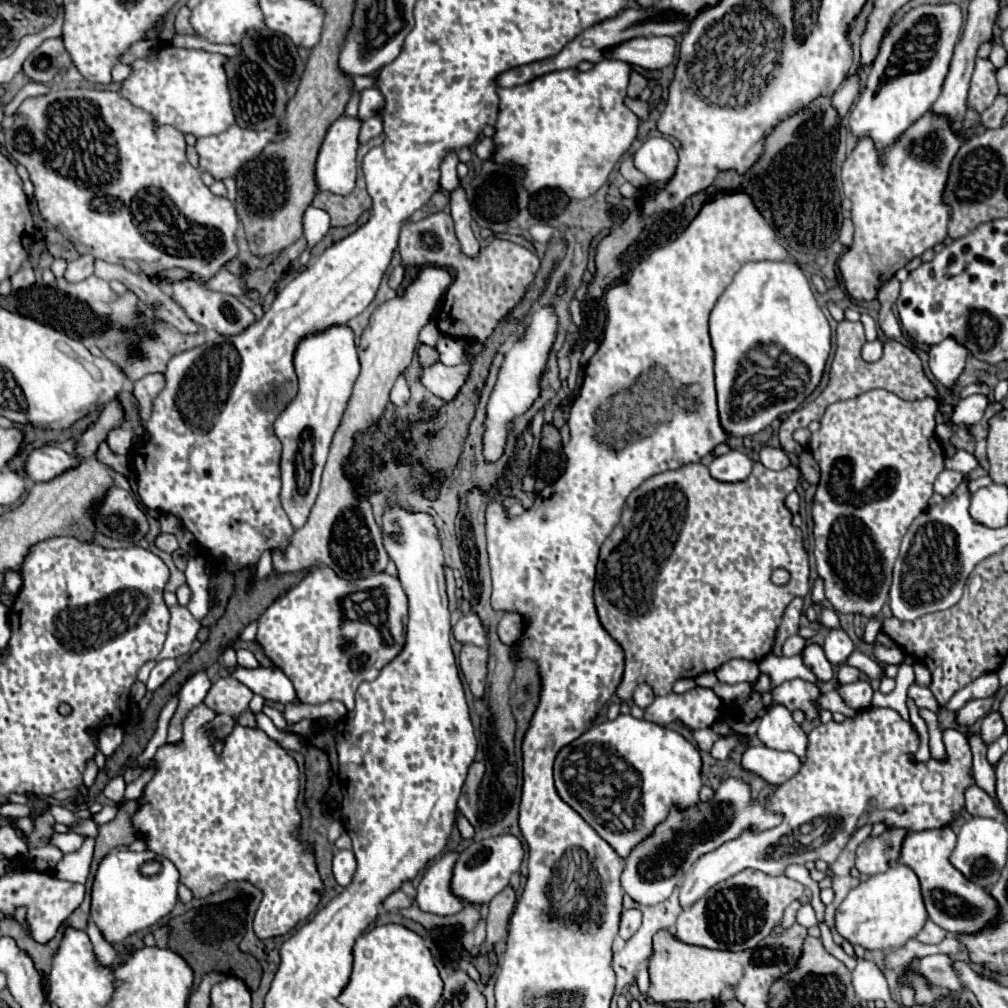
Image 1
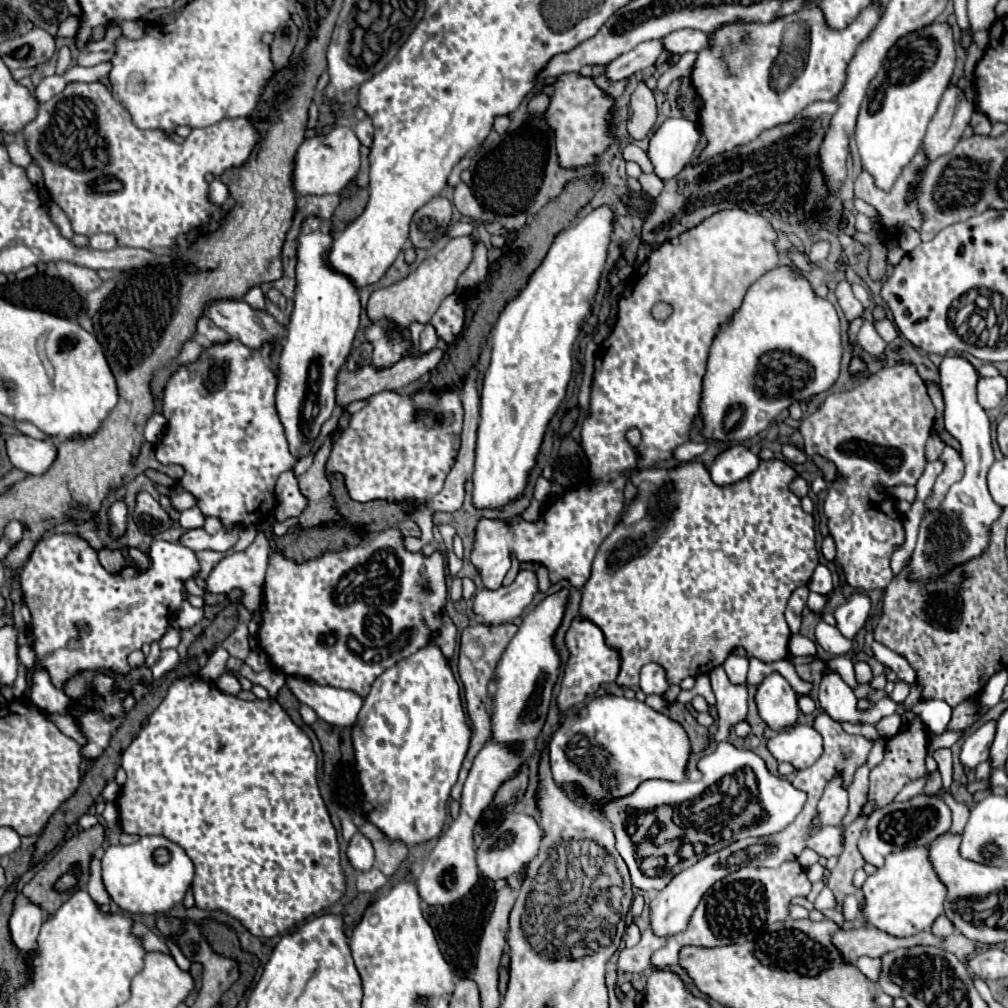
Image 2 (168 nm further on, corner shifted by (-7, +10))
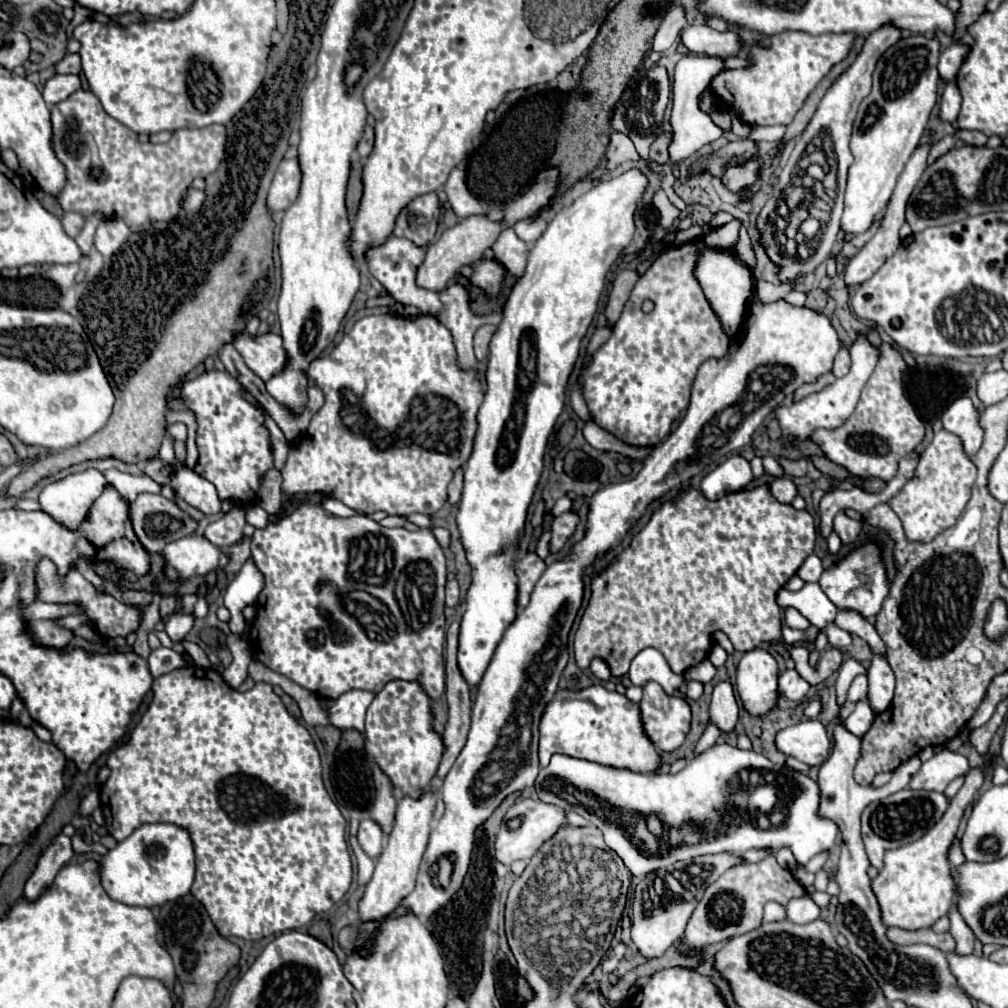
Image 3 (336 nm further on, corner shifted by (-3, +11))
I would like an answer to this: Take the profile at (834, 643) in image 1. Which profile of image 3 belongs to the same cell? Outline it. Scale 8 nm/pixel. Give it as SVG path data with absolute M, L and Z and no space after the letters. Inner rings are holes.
M872 537L854 545L844 557L836 559L832 567L822 571L818 585L838 609L854 609L864 617L874 617L882 609L882 603L890 591L890 581L878 541Z

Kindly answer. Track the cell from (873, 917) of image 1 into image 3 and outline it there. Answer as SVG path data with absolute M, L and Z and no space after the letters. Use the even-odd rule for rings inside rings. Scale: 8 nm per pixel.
M972 769L966 775L966 781L960 787L960 791L948 803L948 809L938 821L938 825L934 825L918 841L912 841L910 845L904 845L886 853L884 869L872 881L872 889L882 909L882 921L888 927L900 927L910 931L924 929L924 927L932 927L940 917L948 913L954 899L954 891L956 891L952 865L948 861L948 849L952 847L952 841L956 839L958 823L964 811L970 807L972 799L978 795L982 783L984 783L984 771Z

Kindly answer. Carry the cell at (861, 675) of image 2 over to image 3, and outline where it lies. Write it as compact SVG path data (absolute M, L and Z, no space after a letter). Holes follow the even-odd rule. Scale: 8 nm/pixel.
M858 675L858 677L852 681L852 685L850 685L850 691L848 691L848 701L858 703L858 701L866 699L866 693L868 693L866 675Z

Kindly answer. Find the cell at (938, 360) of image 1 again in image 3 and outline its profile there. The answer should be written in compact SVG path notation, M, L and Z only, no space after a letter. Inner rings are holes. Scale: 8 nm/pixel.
M964 395L956 399L940 417L946 431L958 435L964 443L964 449L970 453L970 457L976 455L976 451L982 445L982 429L978 425L980 411L972 405L972 401Z

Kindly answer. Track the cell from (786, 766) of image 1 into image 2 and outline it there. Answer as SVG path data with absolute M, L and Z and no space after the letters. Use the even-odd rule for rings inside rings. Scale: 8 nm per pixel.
M796 724L790 730L780 730L768 740L768 750L778 762L788 762L796 770L812 766L822 756L822 738L812 726Z

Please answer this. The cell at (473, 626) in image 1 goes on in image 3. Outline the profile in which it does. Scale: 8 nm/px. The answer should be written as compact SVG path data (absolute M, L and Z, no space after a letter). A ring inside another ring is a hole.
M528 553L524 559L520 559L514 565L514 571L518 575L518 605L526 607L530 601L530 593L536 585L536 581L540 579L540 575L544 573L546 563L536 555L536 553Z

